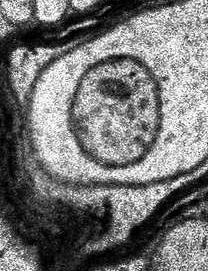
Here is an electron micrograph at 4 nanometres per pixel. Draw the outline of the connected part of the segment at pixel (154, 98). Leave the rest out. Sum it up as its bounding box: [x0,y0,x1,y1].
[68,56,162,158]

